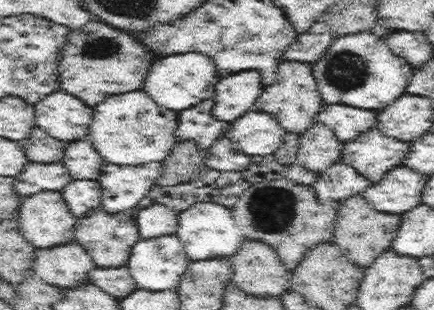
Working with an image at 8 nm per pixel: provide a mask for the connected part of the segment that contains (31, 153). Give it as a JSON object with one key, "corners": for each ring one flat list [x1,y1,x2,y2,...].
{"corners":[[39,126,33,129,26,140,20,142,27,151,29,161,33,163,51,165,51,163,63,162,66,155,67,143,51,137]]}

